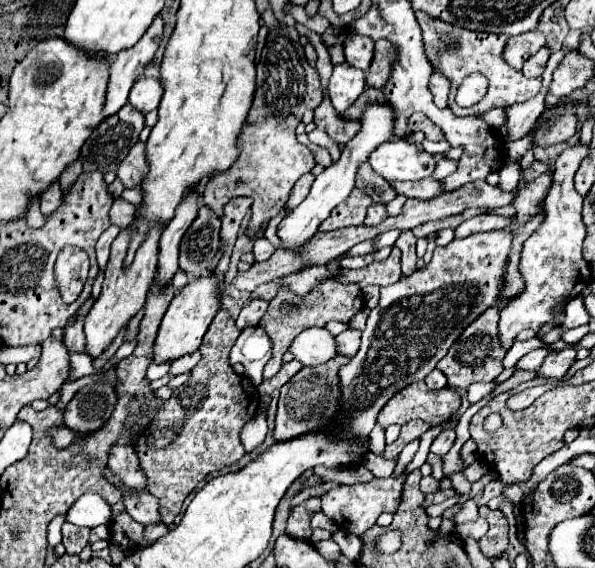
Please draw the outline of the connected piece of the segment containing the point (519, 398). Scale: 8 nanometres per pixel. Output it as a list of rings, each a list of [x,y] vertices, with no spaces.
[[[548,382],[547,384],[537,385],[537,387],[533,387],[533,389],[525,389],[525,391],[521,391],[521,393],[515,393],[513,397],[507,399],[507,407],[509,407],[511,411],[523,411],[523,409],[527,409],[539,395],[543,395],[547,389],[553,389],[555,386],[556,384],[554,382]]]

